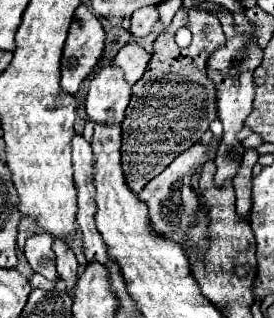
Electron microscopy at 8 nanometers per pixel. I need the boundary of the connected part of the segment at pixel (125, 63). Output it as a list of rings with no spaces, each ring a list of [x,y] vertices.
[[[125,45],[119,49],[119,53],[113,57],[111,63],[113,63],[113,67],[121,67],[125,81],[129,85],[133,85],[135,81],[141,79],[149,57],[151,57],[151,53],[147,53],[139,45]]]

